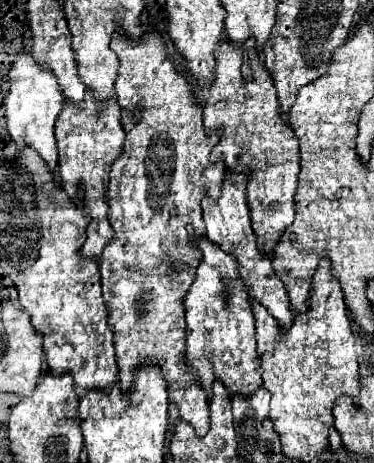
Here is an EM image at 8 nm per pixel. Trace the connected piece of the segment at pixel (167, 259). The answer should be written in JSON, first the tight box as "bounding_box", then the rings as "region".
{"bounding_box":[99,26,225,436],"region":[[[147,26],[141,40],[133,42],[125,38],[119,30],[113,36],[111,48],[119,58],[119,76],[115,82],[115,96],[121,108],[121,126],[125,130],[125,150],[115,160],[109,180],[109,220],[115,230],[111,244],[103,250],[103,260],[99,264],[103,300],[109,312],[109,326],[115,334],[115,350],[119,364],[119,388],[131,390],[135,374],[145,364],[155,364],[167,382],[169,404],[179,408],[181,420],[191,424],[197,436],[209,432],[209,404],[203,388],[197,386],[185,364],[185,292],[191,288],[197,266],[201,262],[201,250],[189,240],[187,224],[195,224],[195,236],[205,236],[205,222],[201,214],[203,192],[211,198],[219,198],[225,166],[211,164],[209,154],[217,144],[217,134],[207,136],[201,122],[201,106],[195,104],[191,84],[183,74],[179,74],[165,52],[161,36]]]}

